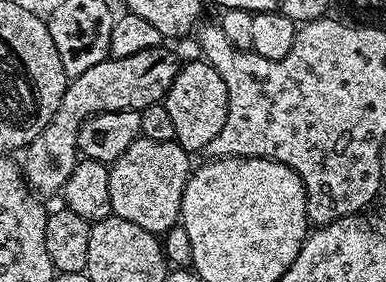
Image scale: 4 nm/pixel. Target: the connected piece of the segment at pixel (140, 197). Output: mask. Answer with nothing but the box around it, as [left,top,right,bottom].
[108,140,194,234]

